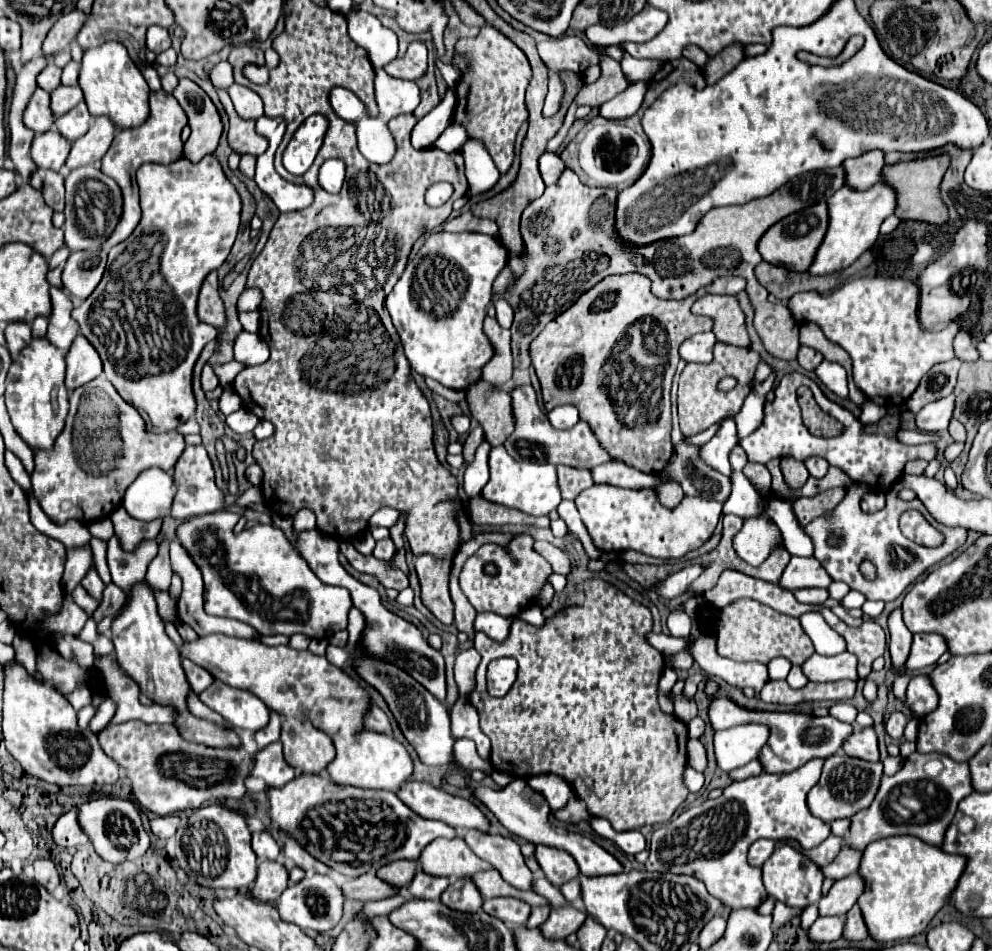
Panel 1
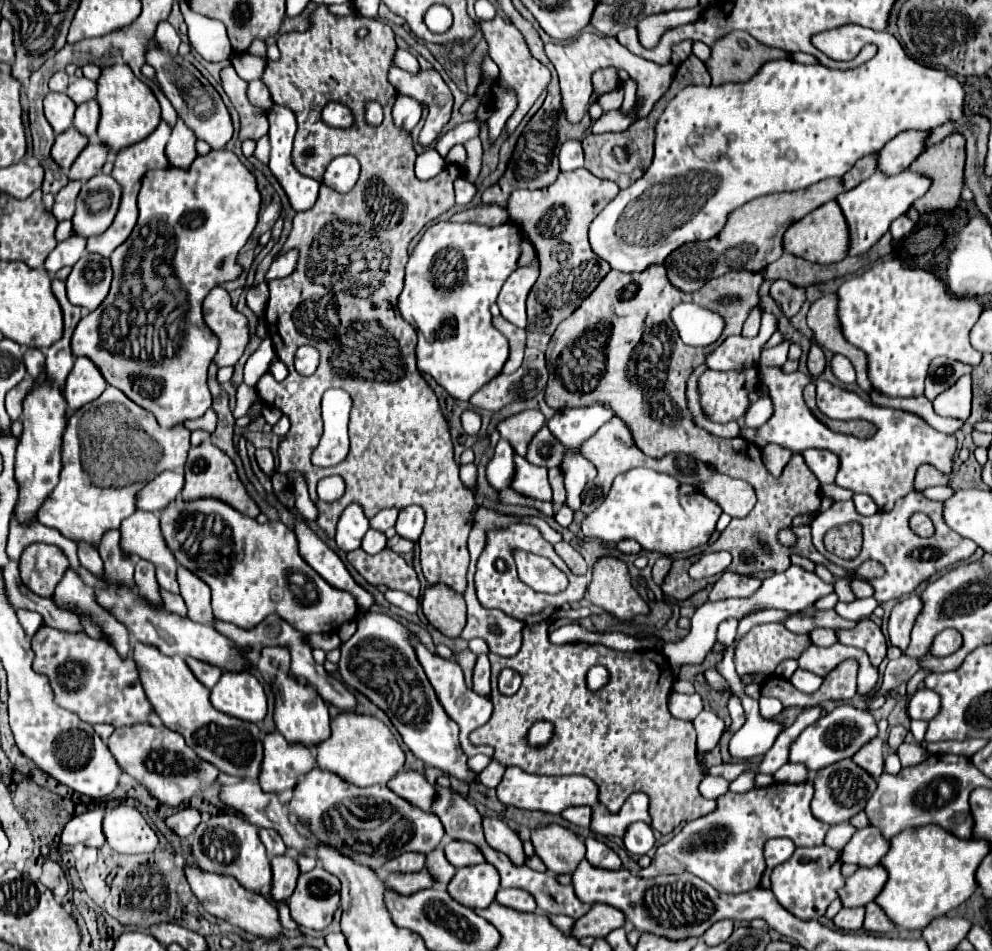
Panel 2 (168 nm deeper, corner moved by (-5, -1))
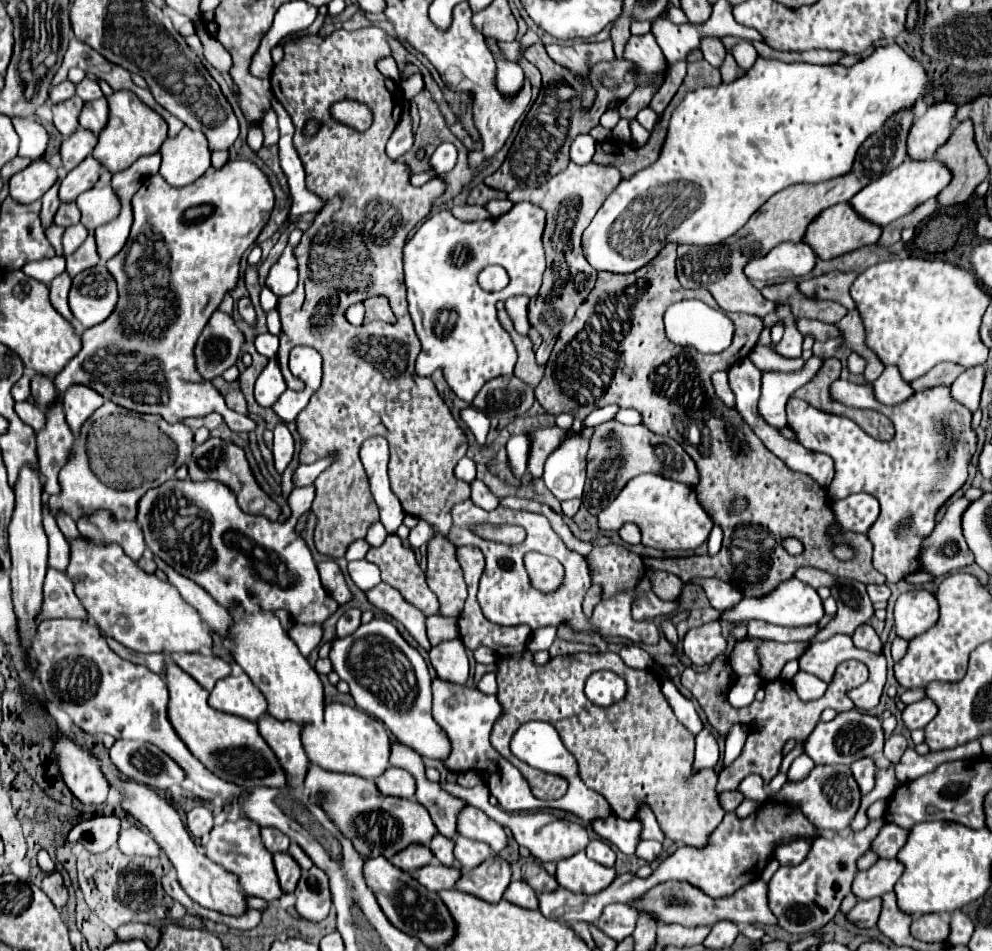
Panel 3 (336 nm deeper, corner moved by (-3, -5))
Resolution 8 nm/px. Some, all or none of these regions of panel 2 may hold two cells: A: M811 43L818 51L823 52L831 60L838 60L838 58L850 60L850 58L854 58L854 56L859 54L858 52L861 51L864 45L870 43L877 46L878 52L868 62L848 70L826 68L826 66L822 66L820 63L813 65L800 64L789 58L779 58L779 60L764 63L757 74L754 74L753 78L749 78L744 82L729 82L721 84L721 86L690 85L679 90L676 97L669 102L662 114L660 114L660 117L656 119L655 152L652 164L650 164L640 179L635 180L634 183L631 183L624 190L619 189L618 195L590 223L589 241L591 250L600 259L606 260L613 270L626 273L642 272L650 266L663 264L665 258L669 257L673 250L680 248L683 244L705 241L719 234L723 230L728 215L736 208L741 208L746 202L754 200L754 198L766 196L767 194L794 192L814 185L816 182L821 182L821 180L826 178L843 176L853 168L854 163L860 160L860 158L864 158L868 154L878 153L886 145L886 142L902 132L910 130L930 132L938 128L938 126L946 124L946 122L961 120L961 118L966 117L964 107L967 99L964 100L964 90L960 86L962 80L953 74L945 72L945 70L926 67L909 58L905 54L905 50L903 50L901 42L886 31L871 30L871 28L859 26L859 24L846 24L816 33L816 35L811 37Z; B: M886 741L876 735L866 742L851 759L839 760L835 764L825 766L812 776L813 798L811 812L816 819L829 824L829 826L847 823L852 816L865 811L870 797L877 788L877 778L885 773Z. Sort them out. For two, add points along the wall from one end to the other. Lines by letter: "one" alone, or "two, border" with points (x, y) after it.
A: one
B: two, border (851, 758), (863, 768), (876, 779)

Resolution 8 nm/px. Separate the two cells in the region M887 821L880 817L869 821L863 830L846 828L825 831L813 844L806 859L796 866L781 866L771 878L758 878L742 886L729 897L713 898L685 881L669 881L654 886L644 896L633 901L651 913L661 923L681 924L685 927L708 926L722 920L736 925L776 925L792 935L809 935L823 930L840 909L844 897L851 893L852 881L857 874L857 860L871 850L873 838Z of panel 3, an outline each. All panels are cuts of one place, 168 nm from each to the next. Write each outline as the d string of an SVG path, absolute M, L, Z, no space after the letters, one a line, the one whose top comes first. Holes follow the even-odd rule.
M880 817L869 821L863 830L846 828L825 831L813 844L806 859L796 866L781 866L767 880L767 901L778 926L792 935L809 935L823 930L840 909L844 897L851 893L857 874L857 860L871 850L873 838L887 821Z
M758 878L756 881L748 882L748 885L742 886L734 894L723 898L709 897L700 888L685 881L664 882L648 890L644 896L633 901L632 905L651 913L661 923L675 923L685 927L711 927L722 920L735 922L740 927L748 924L760 926L777 924L767 901L766 878Z

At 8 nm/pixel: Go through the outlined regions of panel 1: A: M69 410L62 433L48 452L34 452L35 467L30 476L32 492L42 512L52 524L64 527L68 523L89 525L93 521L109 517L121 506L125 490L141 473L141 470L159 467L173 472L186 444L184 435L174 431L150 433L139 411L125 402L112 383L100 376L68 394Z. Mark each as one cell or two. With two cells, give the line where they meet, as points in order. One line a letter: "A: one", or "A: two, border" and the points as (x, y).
A: one

